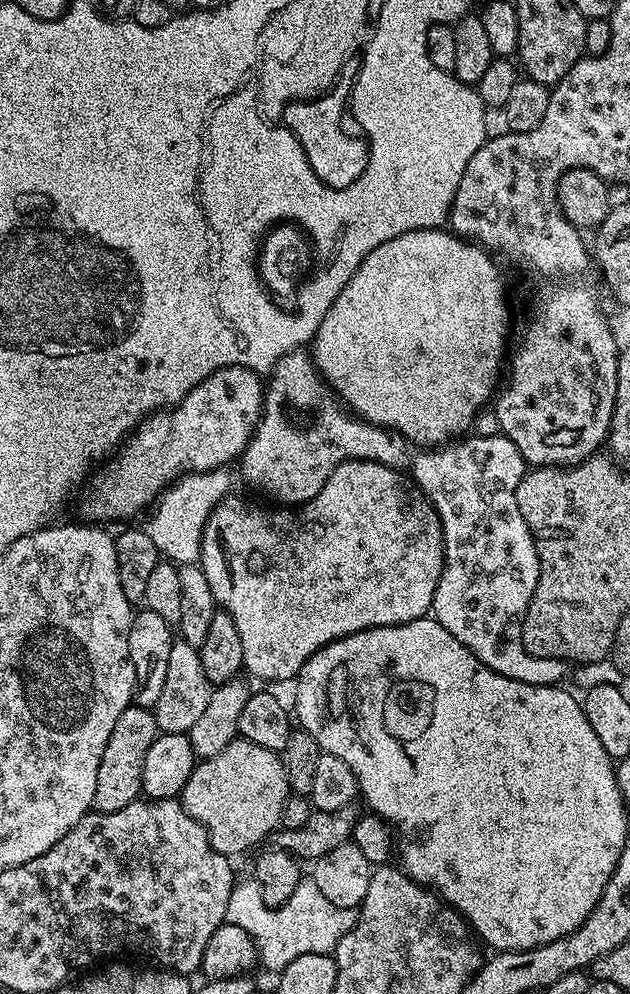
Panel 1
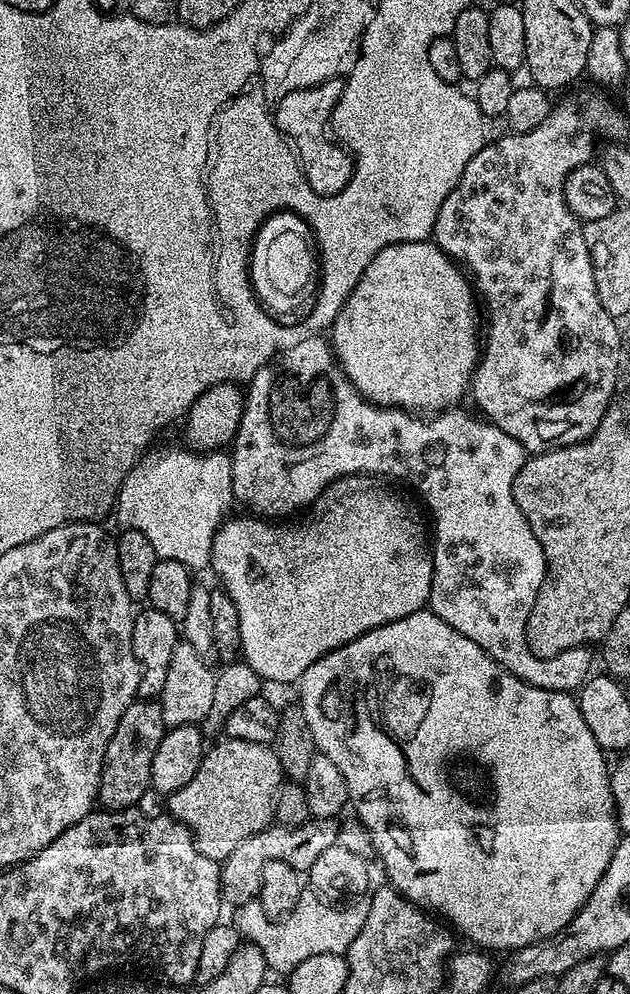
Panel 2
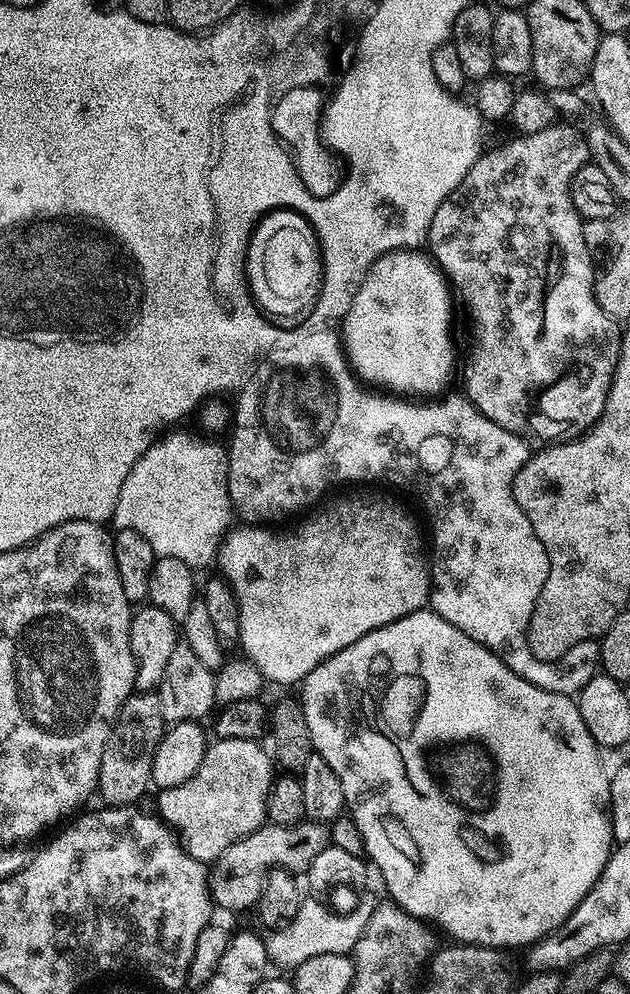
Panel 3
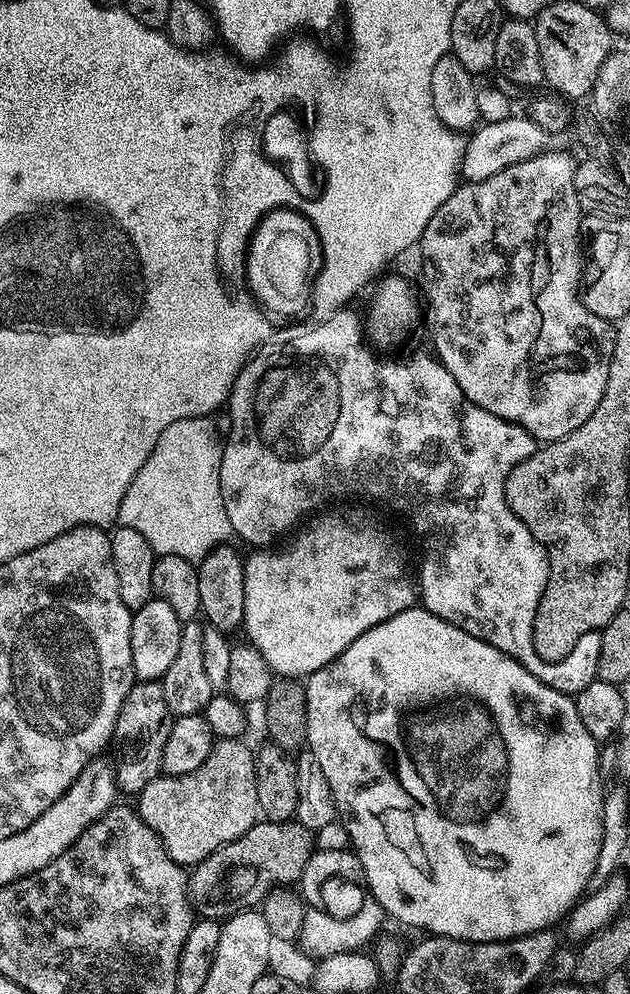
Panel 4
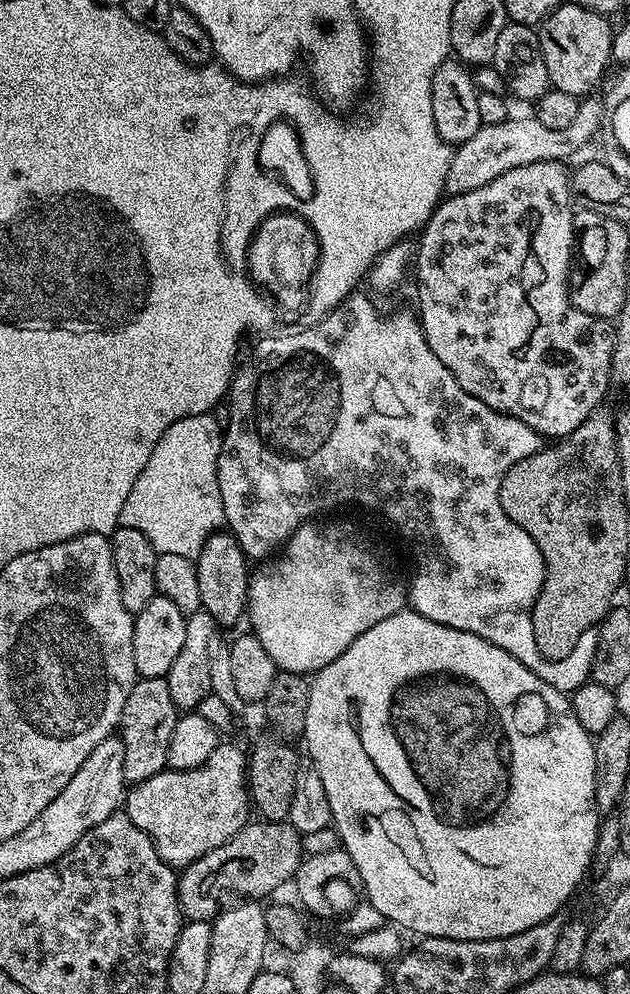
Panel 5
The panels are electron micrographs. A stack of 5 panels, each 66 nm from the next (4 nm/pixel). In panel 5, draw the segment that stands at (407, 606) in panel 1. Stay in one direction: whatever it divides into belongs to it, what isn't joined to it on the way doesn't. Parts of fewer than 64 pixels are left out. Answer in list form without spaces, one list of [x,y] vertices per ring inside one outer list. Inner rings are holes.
[[[305,522],[288,537],[283,545],[282,553],[284,556],[277,555],[275,558],[269,559],[267,562],[261,563],[260,568],[251,573],[248,582],[248,606],[246,609],[247,619],[252,619],[251,631],[262,642],[262,646],[266,650],[266,654],[270,654],[270,658],[276,663],[277,669],[286,672],[299,672],[301,674],[312,674],[317,670],[325,668],[330,662],[334,662],[334,658],[338,658],[345,650],[354,643],[362,634],[366,634],[366,630],[370,630],[370,626],[378,626],[378,622],[382,622],[386,618],[390,618],[394,614],[405,611],[406,605],[410,600],[410,592],[400,581],[400,576],[392,568],[384,565],[384,560],[378,553],[372,549],[372,544],[364,536],[359,536],[356,532],[351,532],[344,524],[332,524],[329,528],[324,528],[319,532],[312,525],[312,522]]]

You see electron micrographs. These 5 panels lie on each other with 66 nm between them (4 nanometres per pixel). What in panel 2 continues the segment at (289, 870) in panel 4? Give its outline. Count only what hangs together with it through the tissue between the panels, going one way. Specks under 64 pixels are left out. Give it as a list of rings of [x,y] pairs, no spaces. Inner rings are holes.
[[[310,818],[297,828],[269,826],[246,838],[246,842],[242,842],[242,846],[234,849],[220,864],[220,895],[223,903],[237,906],[257,899],[260,895],[260,871],[266,862],[286,862],[286,866],[294,866],[297,872],[307,873],[308,868],[314,866],[314,858],[336,844],[339,829],[340,825],[335,819]]]

